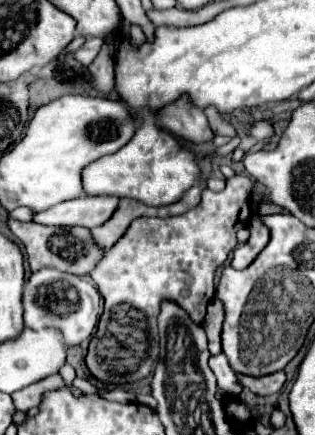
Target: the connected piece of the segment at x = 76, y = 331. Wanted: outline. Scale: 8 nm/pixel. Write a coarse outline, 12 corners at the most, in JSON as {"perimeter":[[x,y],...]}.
{"perimeter":[[40,269],[24,285],[24,321],[58,327],[66,345],[100,319],[98,287]]}

